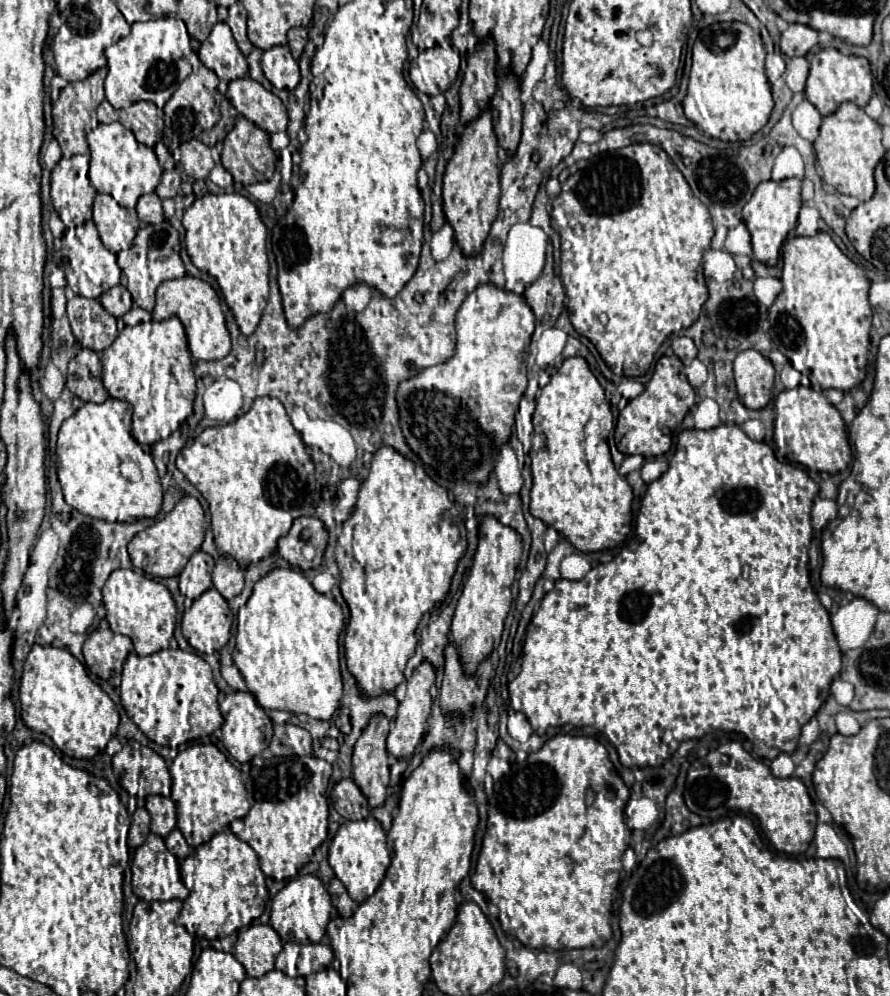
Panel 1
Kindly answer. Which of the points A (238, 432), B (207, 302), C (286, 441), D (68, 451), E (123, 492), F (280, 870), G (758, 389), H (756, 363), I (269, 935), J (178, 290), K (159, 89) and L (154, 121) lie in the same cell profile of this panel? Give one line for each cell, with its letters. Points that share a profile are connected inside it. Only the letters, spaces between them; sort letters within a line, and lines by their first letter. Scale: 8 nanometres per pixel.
A C
B J
D E
F
G H
I
K
L

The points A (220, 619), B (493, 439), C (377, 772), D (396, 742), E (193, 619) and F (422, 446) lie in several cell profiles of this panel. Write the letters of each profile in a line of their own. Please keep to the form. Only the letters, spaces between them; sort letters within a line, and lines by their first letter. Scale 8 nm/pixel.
A E
B F
C
D

